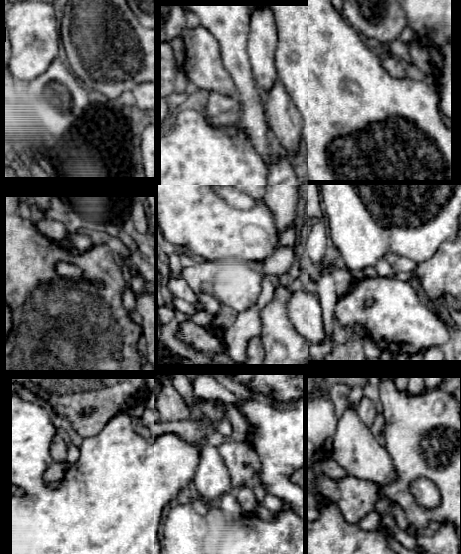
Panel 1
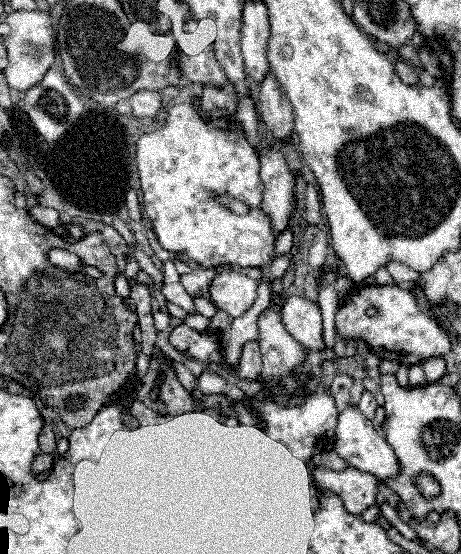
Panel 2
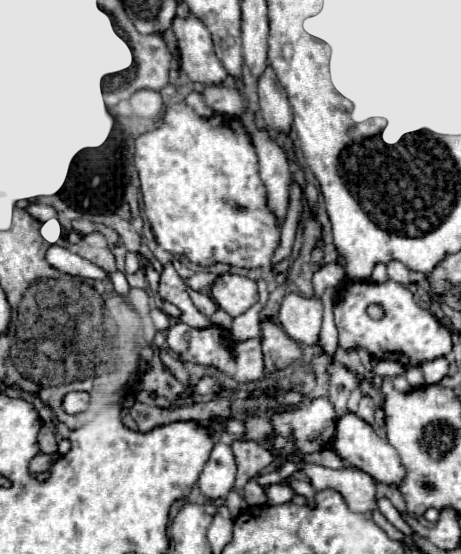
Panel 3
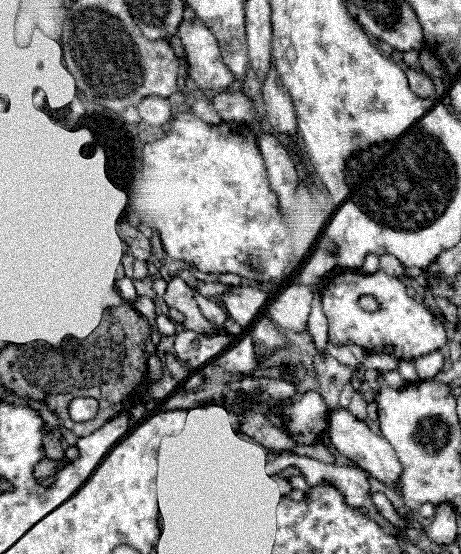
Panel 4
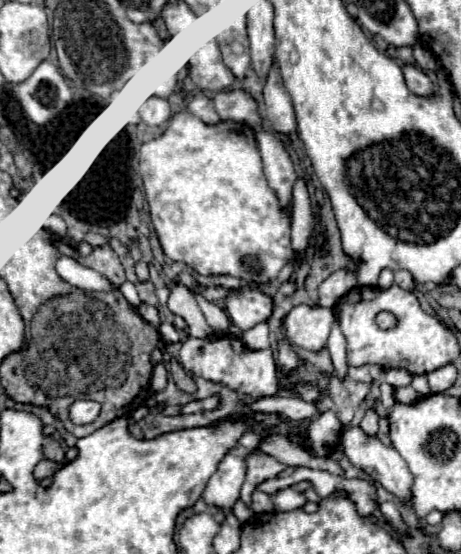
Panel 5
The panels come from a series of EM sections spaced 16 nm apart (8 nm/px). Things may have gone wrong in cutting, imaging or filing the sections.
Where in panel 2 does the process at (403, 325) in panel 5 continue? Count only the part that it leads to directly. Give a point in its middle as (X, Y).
(401, 331)

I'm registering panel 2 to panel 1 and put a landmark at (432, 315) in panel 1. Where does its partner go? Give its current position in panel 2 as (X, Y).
(433, 324)

